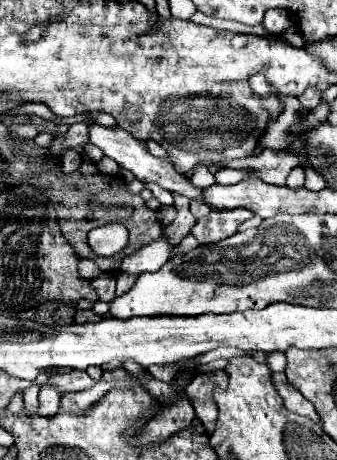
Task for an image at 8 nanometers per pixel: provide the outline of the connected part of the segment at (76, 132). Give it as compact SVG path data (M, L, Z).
M84 121L70 125L66 135L56 137L56 139L52 141L52 145L50 145L50 147L52 147L54 155L58 155L58 157L60 157L60 151L62 151L62 149L66 149L66 147L72 147L72 149L76 149L76 151L80 153L80 151L82 151L82 147L88 143L88 133L86 133L86 129L88 129L88 125L86 125Z

